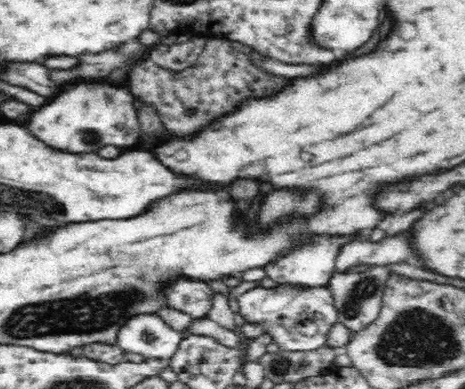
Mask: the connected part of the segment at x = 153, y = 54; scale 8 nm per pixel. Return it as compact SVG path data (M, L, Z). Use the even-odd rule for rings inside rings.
M190 37L186 42L176 45L163 45L157 43L148 49L146 58L150 59L156 66L170 71L182 71L188 67L194 66L199 61L199 55L202 53L205 41L211 39L206 37Z

